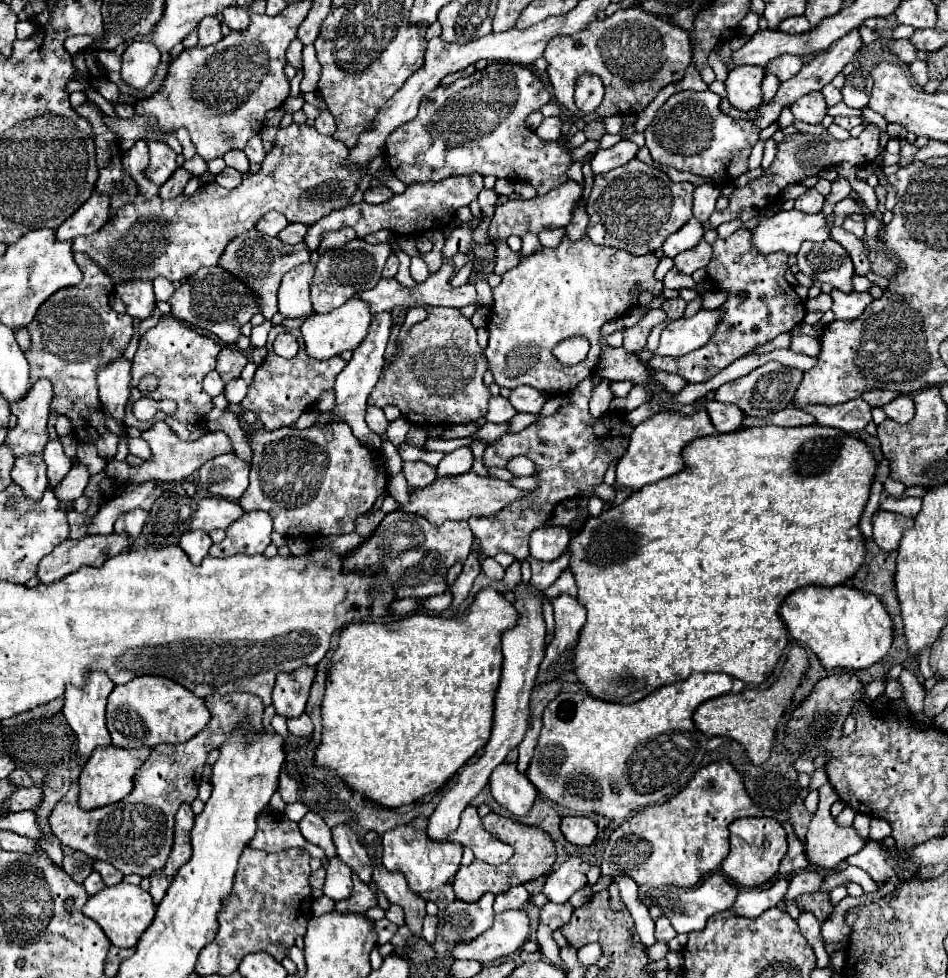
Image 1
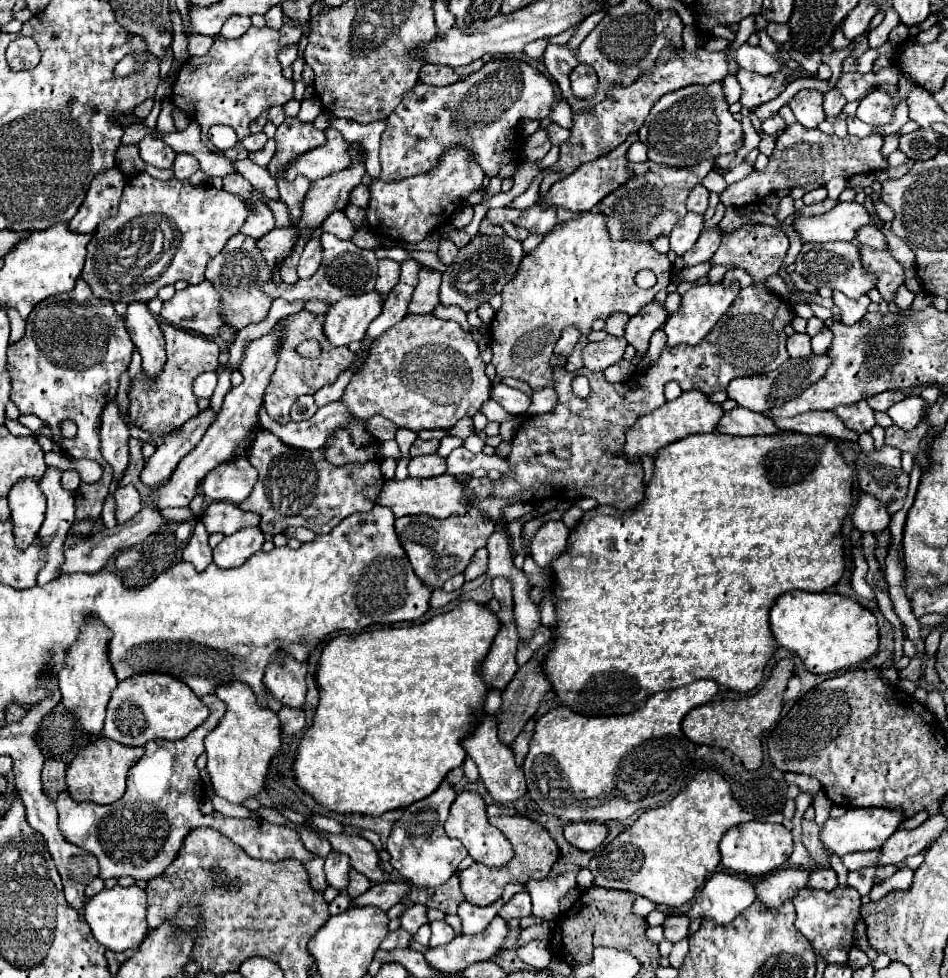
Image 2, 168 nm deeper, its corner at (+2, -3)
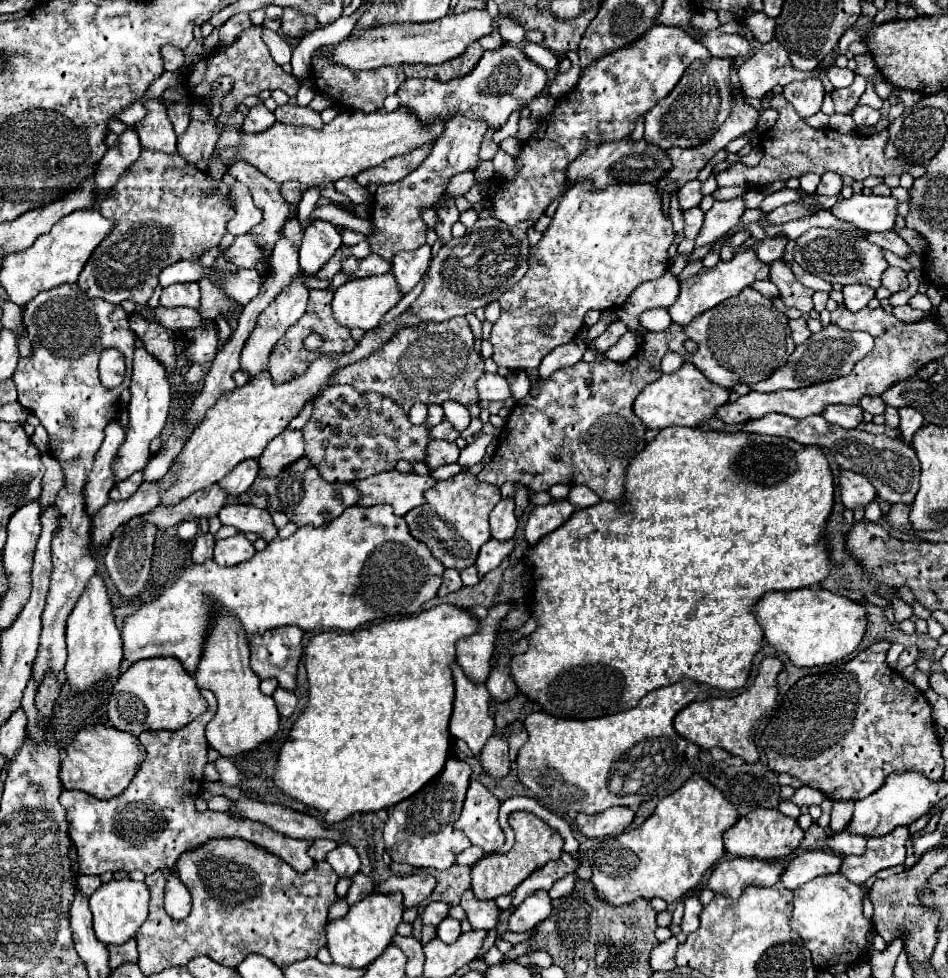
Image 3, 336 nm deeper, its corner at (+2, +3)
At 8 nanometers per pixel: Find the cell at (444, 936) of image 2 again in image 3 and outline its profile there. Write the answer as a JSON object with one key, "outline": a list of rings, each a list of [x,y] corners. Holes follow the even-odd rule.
{"outline":[[[446,917],[446,919],[438,925],[438,939],[442,939],[444,943],[454,943],[460,933],[462,933],[460,921],[456,921],[456,919]]]}

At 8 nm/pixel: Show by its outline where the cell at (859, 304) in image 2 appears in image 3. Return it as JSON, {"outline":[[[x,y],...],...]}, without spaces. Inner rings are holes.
{"outline":[[[846,285],[842,289],[844,293],[844,305],[848,311],[856,313],[868,305],[868,301],[874,297],[874,291],[868,289],[866,285]]]}

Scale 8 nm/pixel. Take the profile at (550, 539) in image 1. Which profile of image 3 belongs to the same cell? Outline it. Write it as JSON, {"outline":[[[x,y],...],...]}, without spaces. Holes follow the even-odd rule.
{"outline":[[[568,501],[540,505],[530,511],[526,521],[526,541],[530,543],[530,547],[534,547],[548,533],[556,531],[560,525],[564,525],[564,521],[568,521],[572,513],[574,505],[570,505]]]}

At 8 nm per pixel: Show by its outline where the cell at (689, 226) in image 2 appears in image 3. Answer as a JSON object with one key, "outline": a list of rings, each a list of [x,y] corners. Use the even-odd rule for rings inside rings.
{"outline":[[[692,207],[692,209],[686,209],[682,211],[684,215],[684,237],[686,239],[696,239],[698,231],[700,231],[700,225],[704,221],[704,211],[700,207]]]}

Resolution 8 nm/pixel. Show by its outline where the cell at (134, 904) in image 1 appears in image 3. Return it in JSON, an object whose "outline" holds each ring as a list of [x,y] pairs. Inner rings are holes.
{"outline":[[[128,877],[122,881],[112,879],[110,883],[102,883],[100,889],[96,889],[96,893],[90,897],[90,911],[94,915],[94,933],[98,941],[104,945],[122,945],[132,939],[142,921],[148,917],[148,901],[150,891],[146,883],[138,883]]]}

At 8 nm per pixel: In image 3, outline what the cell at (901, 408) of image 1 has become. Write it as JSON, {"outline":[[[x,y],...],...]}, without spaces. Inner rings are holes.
{"outline":[[[902,407],[898,409],[900,413],[900,431],[902,431],[902,441],[906,445],[911,445],[914,433],[924,425],[924,417],[920,415],[920,411],[916,411],[914,407]]]}

